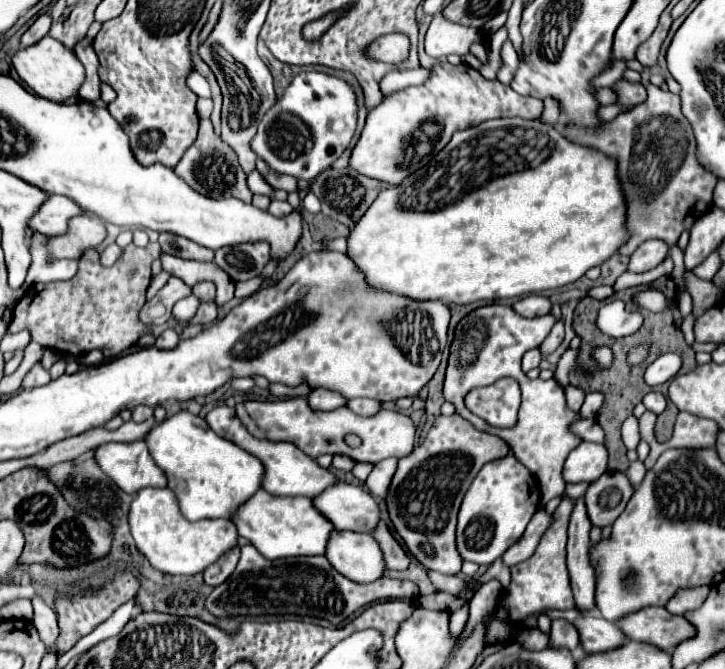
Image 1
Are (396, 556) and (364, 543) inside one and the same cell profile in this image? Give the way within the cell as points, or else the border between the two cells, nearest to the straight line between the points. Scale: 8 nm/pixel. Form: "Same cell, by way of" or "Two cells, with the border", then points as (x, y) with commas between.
Two cells, with the border (373, 535), (375, 537), (375, 540), (379, 543), (380, 549), (383, 551), (384, 561), (386, 562), (387, 569)

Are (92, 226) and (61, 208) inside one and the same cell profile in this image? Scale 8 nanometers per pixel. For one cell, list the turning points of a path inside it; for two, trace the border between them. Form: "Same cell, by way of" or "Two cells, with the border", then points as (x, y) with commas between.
Two cells, with the border (51, 237), (67, 234), (68, 223), (73, 218), (76, 218), (80, 215), (86, 215), (86, 213)

